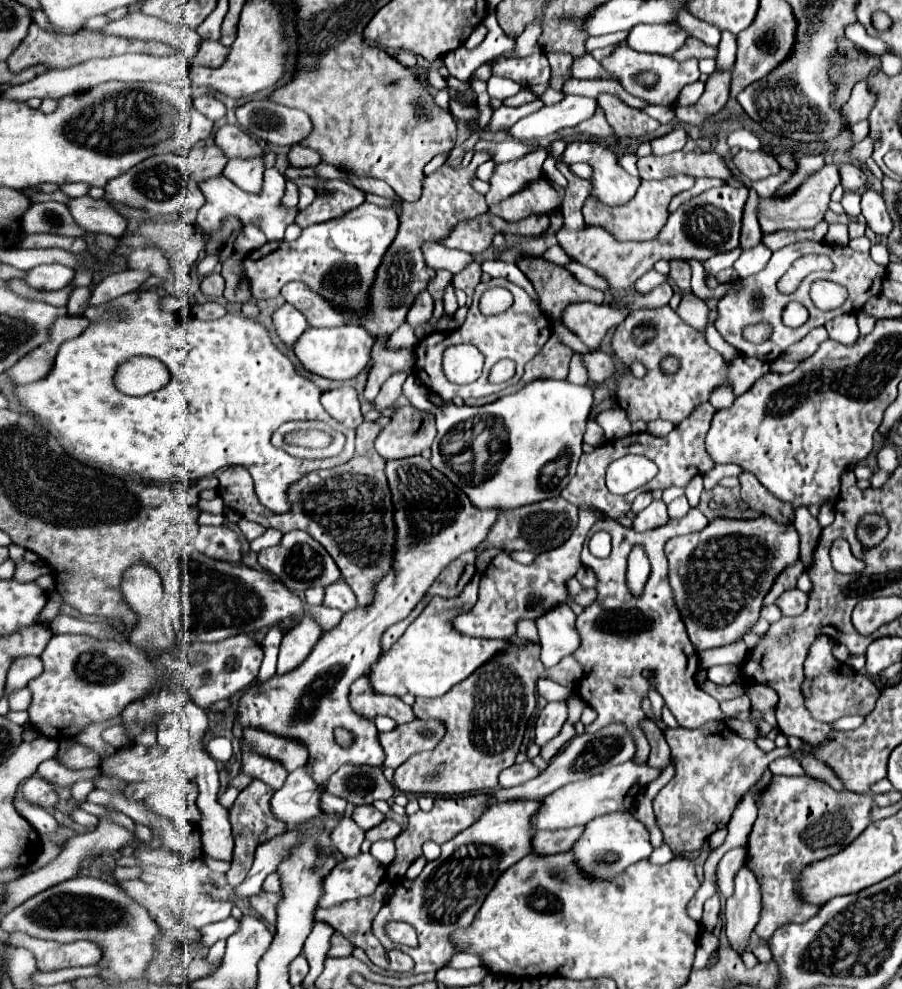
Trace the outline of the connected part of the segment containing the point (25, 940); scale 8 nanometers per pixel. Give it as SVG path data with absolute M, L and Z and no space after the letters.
M5 933L5 943L21 945L31 949L37 959L39 971L57 971L65 967L85 967L97 965L101 959L101 951L91 941L75 941L75 943L57 943L33 939L23 933Z

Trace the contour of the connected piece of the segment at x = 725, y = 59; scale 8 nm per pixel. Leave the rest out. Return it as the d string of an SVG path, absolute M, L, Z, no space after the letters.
M723 31L721 43L719 43L719 55L717 55L717 69L715 71L729 71L735 63L735 35Z

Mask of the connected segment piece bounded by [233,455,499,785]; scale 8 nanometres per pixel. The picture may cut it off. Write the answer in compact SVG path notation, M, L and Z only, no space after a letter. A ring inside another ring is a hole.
M419 455L387 461L385 475L389 479L395 521L391 563L395 581L387 587L381 587L381 581L375 583L371 605L357 605L351 613L345 613L335 629L323 633L299 669L283 675L275 673L265 683L253 683L245 689L233 719L233 725L241 725L243 729L253 727L275 733L277 737L291 737L291 741L303 741L309 751L307 771L319 785L325 785L329 777L347 763L383 767L385 753L379 745L379 731L373 721L351 711L347 699L349 687L367 673L371 663L379 657L385 629L413 611L447 563L475 549L487 537L499 513L499 509L475 509L459 487L447 481L443 473L433 469L431 463ZM337 727L353 733L353 743L349 747L337 743Z

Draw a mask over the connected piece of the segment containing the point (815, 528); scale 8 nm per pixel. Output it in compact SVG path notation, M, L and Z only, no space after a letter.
M799 507L795 511L795 523L793 525L795 525L799 539L801 539L801 561L805 563L805 567L809 567L815 545L817 545L819 535L821 535L821 525L817 523L815 517L809 515L807 507Z

